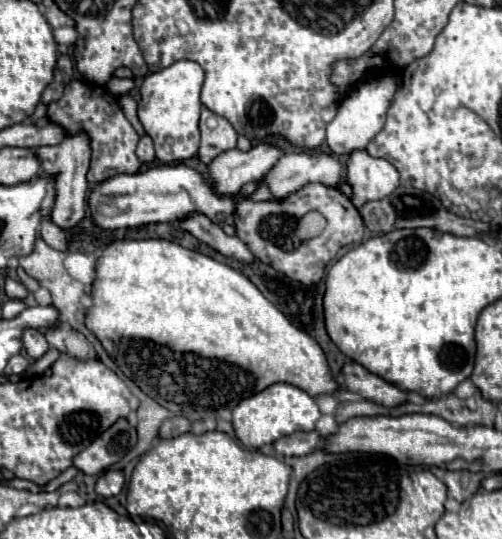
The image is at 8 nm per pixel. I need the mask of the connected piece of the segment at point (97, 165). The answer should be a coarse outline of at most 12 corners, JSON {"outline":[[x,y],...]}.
{"outline":[[72,79],[48,119],[90,137],[88,183],[138,173],[140,137],[106,87]]}

